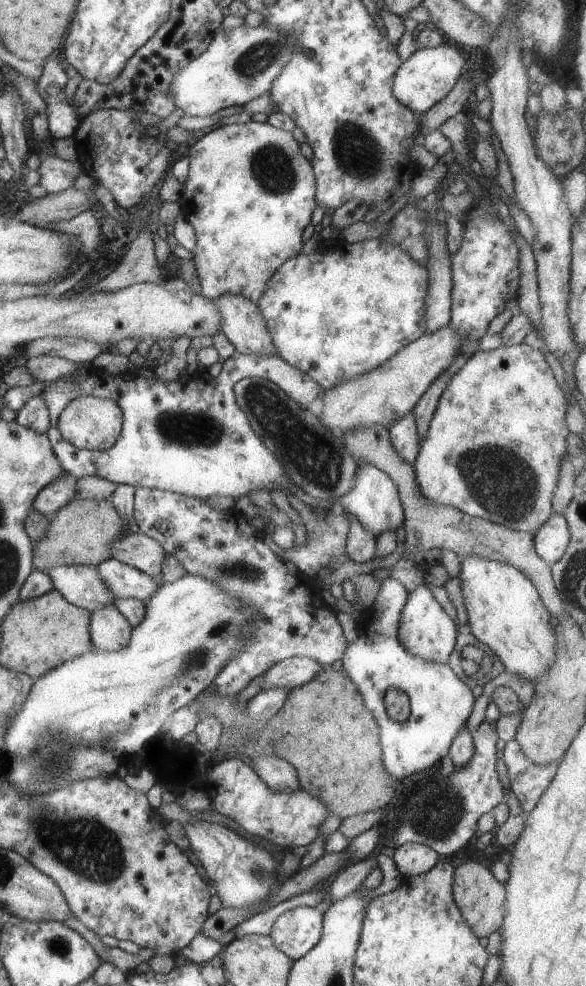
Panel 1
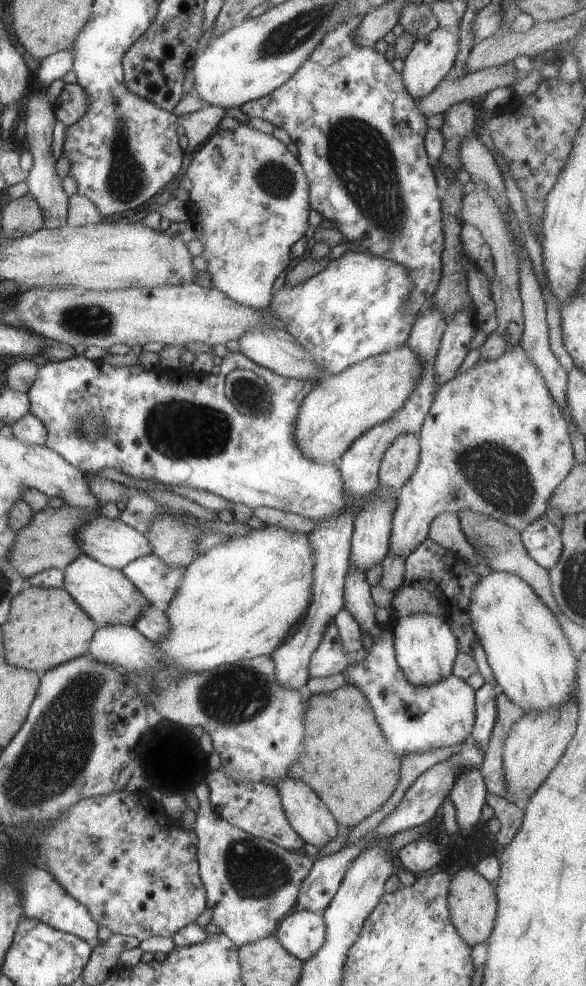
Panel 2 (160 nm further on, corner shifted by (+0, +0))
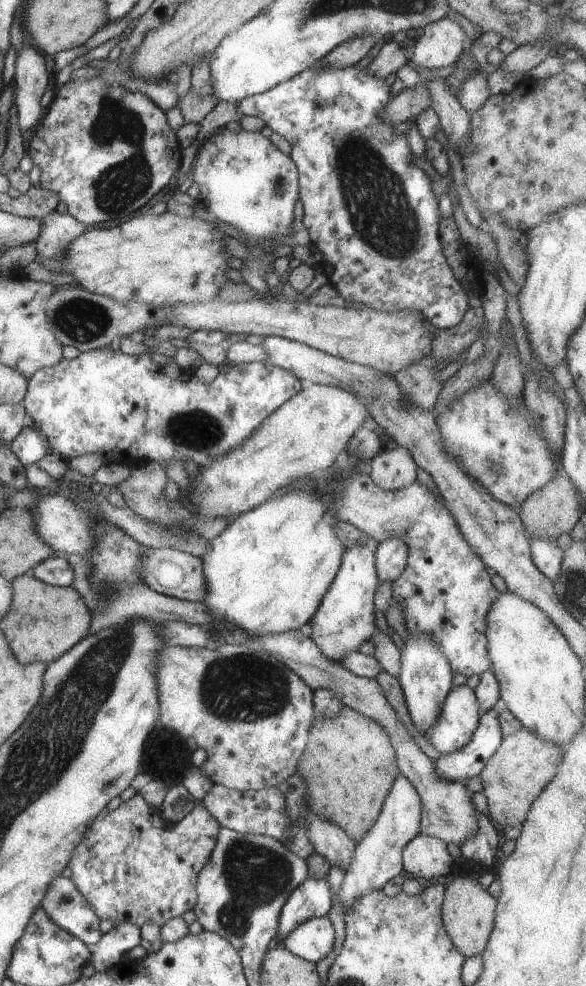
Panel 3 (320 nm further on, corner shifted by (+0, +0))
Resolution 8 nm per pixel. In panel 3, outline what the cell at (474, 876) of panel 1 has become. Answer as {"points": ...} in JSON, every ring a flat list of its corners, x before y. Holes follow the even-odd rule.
{"points":[[456,876,445,886,441,917,443,927,450,937,452,944,466,958,481,955,486,948,496,914,497,900,488,893,479,881]]}

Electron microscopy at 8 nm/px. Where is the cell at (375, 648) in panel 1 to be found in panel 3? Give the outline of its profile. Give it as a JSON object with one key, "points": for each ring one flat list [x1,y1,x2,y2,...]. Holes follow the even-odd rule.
{"points":[[467,685,450,689,436,724,426,739,442,755,456,752,470,742,479,723,480,710,475,692]]}

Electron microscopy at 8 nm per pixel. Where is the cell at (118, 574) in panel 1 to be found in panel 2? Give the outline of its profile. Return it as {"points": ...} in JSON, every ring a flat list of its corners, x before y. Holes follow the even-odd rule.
{"points":[[152,552,130,561,122,570,152,605,165,611,187,567,173,567]]}

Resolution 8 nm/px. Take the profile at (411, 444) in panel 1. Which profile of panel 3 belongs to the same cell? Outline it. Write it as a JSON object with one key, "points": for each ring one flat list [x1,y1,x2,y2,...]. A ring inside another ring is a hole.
{"points":[[404,447,382,449,368,464,367,473,376,486,397,491,416,480,417,464]]}

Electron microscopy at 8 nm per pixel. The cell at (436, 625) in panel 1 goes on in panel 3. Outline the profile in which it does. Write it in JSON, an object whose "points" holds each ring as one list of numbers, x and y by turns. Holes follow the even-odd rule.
{"points":[[408,633,403,641,405,646,401,651,401,669,397,679,404,694,410,720,426,739,429,728,436,724,446,697,453,688,454,673,441,648,437,647,431,639,414,637]]}

